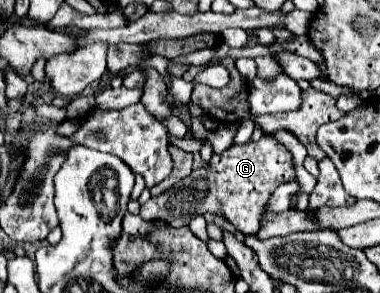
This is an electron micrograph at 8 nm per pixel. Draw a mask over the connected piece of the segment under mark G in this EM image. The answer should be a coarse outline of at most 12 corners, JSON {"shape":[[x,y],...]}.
{"shape":[[264,135],[214,155],[142,205],[142,219],[188,225],[210,211],[260,229],[290,151]]}

